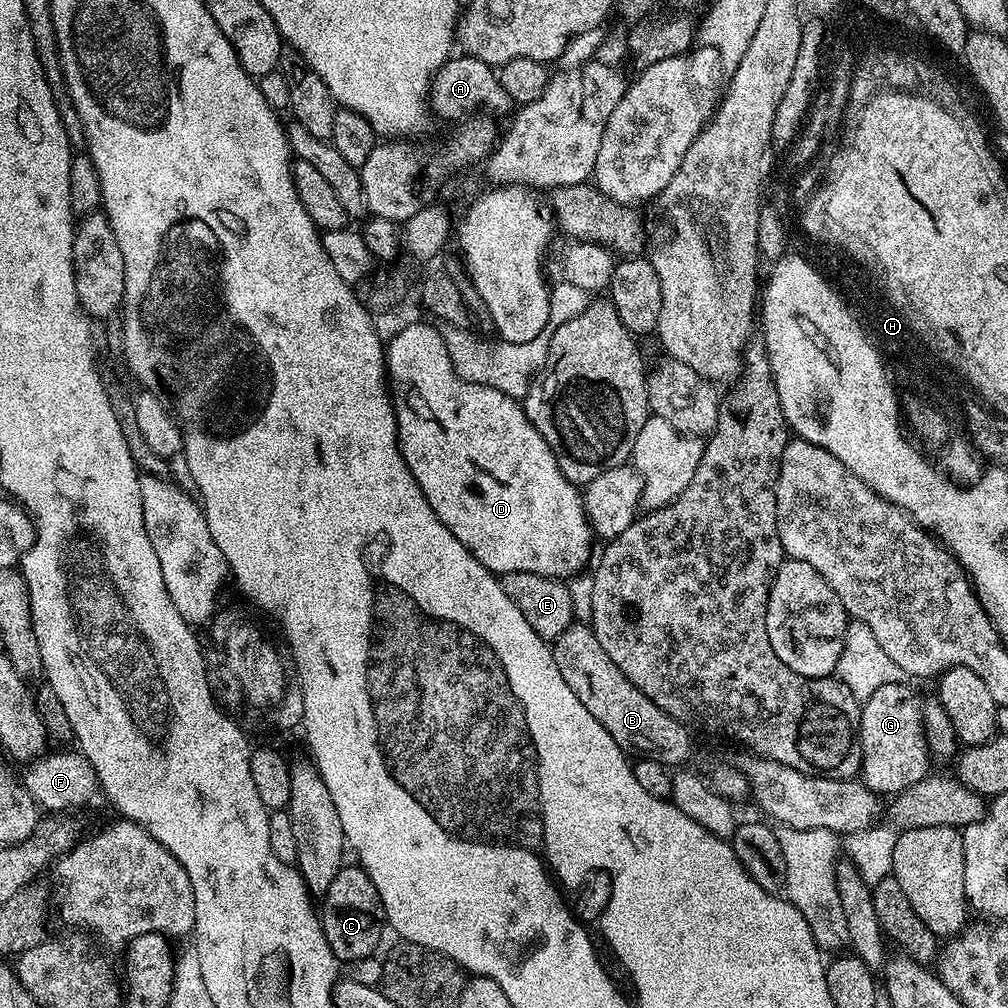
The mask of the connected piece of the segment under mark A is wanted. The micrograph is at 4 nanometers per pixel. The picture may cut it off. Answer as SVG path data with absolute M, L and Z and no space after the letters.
M467 54L453 55L433 74L428 88L428 106L433 117L441 116L451 122L459 122L479 112L496 118L507 117L514 108L510 94L502 90L497 69Z

